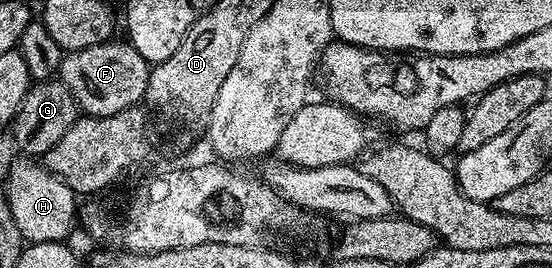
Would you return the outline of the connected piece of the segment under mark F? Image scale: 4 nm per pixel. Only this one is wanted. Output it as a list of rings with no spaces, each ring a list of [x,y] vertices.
[[[112,38],[104,44],[66,53],[59,63],[57,76],[78,102],[80,113],[112,116],[126,108],[136,107],[146,97],[148,71],[147,60],[133,50],[130,42],[123,38]]]

